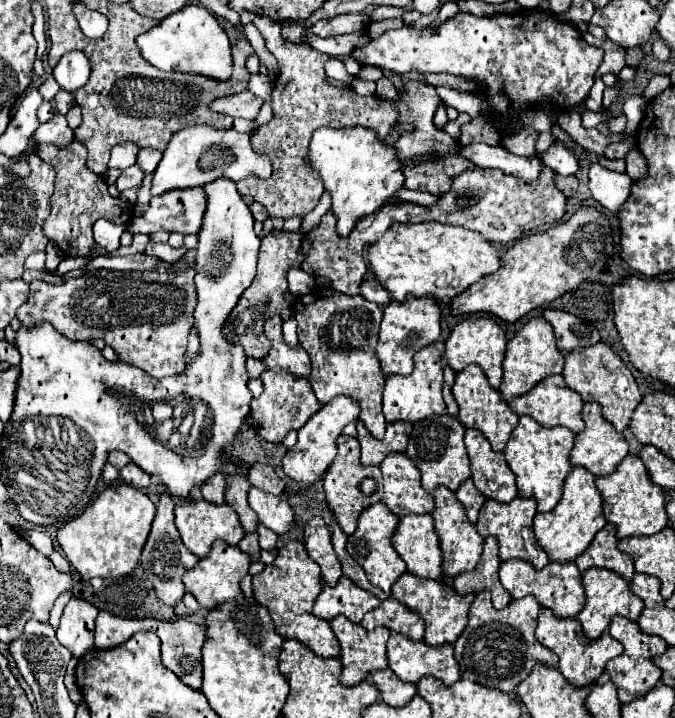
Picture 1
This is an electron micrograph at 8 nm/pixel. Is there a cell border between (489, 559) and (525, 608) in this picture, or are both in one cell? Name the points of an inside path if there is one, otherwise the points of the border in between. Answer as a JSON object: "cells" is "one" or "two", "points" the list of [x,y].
{"cells":"two","points":[[475,594],[484,591],[489,591],[491,595],[491,602],[492,605],[495,607],[495,610],[504,609],[504,607],[507,607],[513,600]]}

